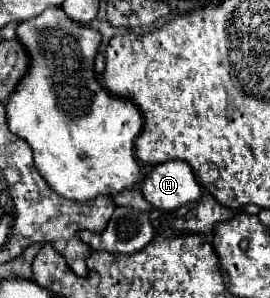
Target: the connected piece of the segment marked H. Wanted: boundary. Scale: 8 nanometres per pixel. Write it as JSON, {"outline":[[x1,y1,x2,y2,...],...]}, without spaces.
{"outline":[[165,161,151,167,141,181,141,193,151,205,165,211,181,205,193,207,203,195,185,161]]}

